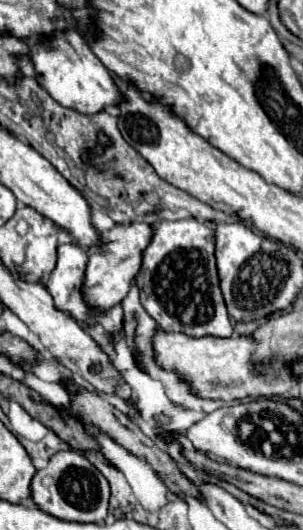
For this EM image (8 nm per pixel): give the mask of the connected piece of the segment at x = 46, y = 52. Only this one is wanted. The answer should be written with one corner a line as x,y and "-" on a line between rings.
76,30
56,32
52,40
32,46
34,46
32,62
36,68
36,80
62,106
72,108
80,114
96,114
102,112
106,106
120,106
124,102
118,84
104,68
104,64
94,56
94,52
88,48
80,32

